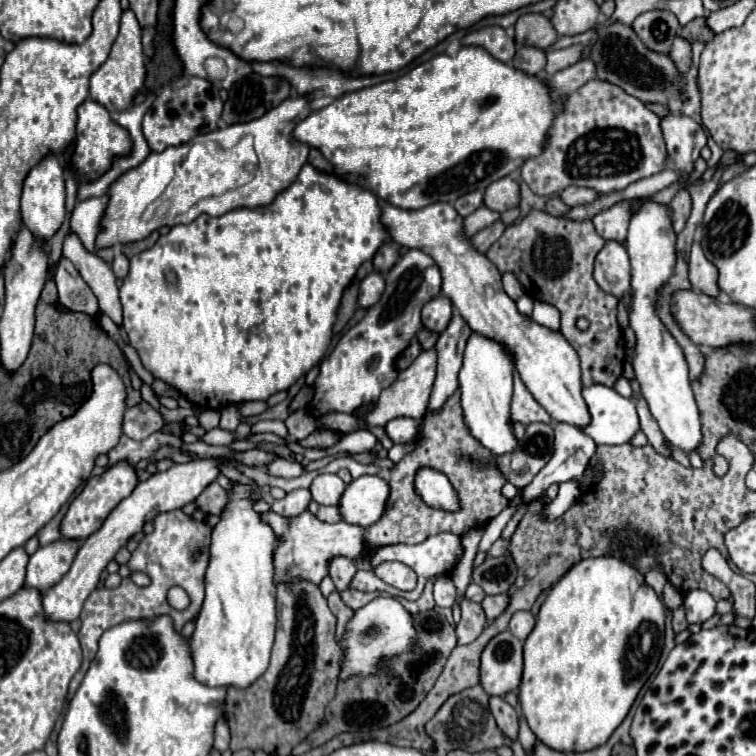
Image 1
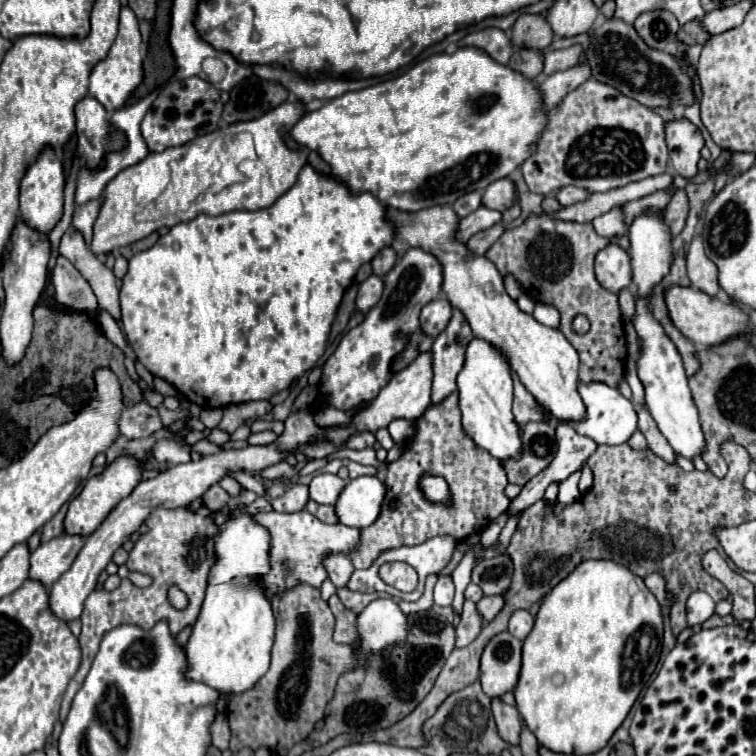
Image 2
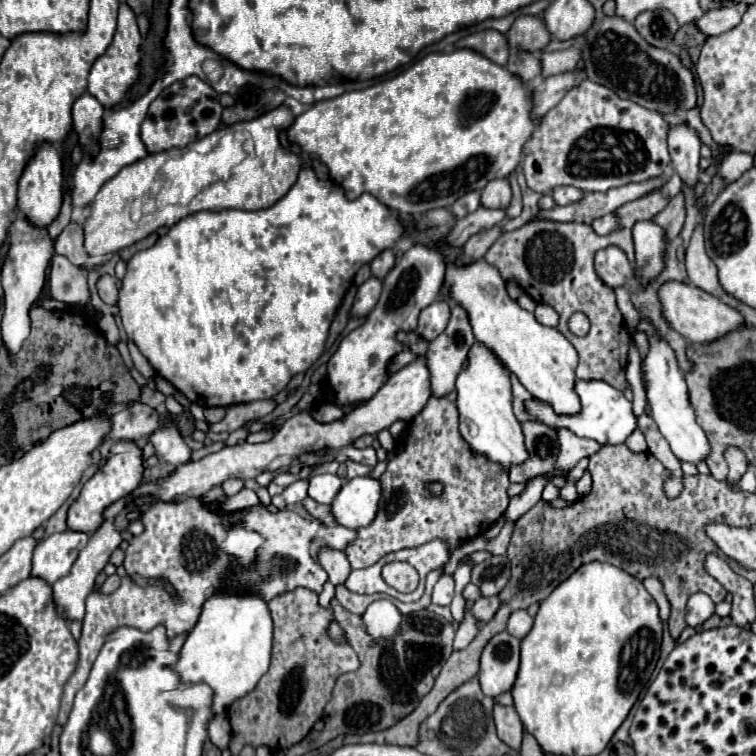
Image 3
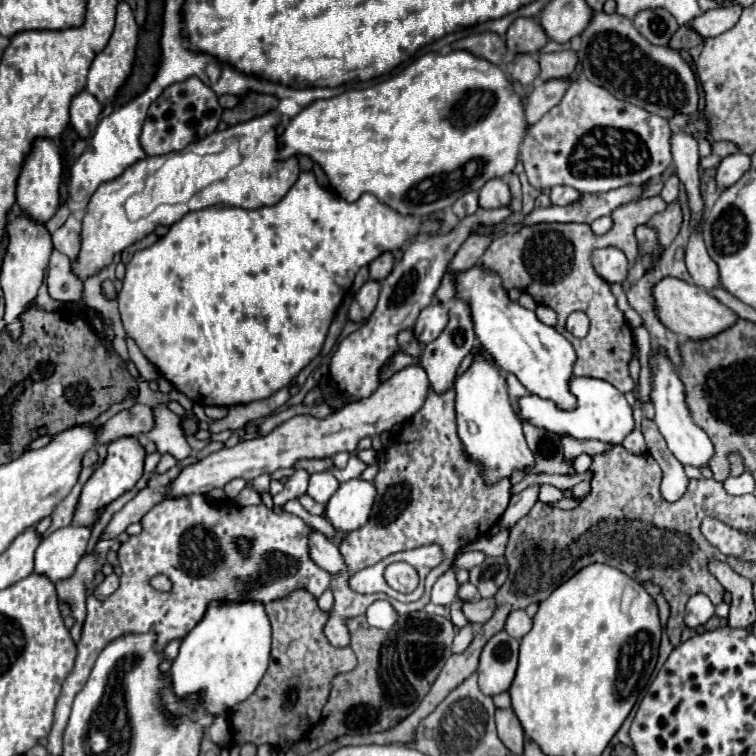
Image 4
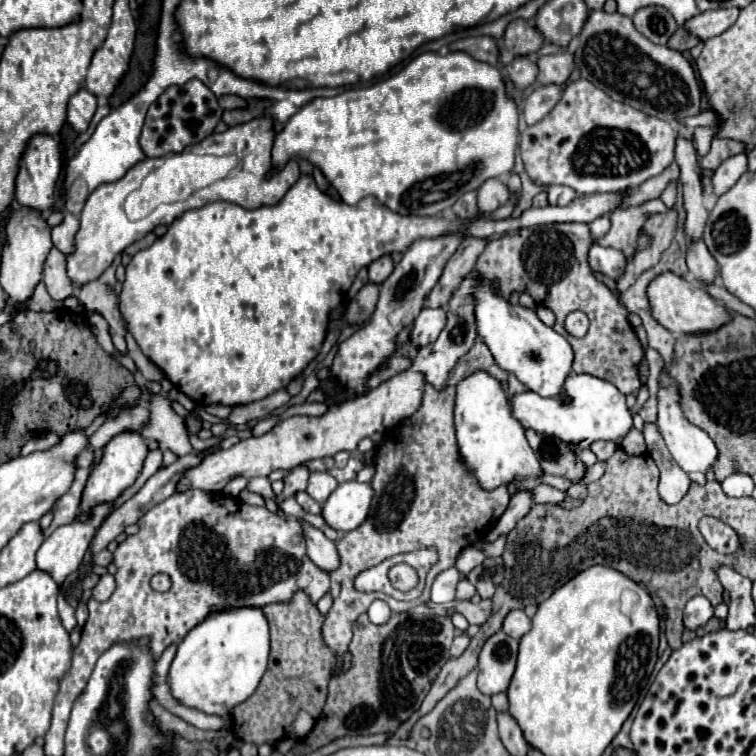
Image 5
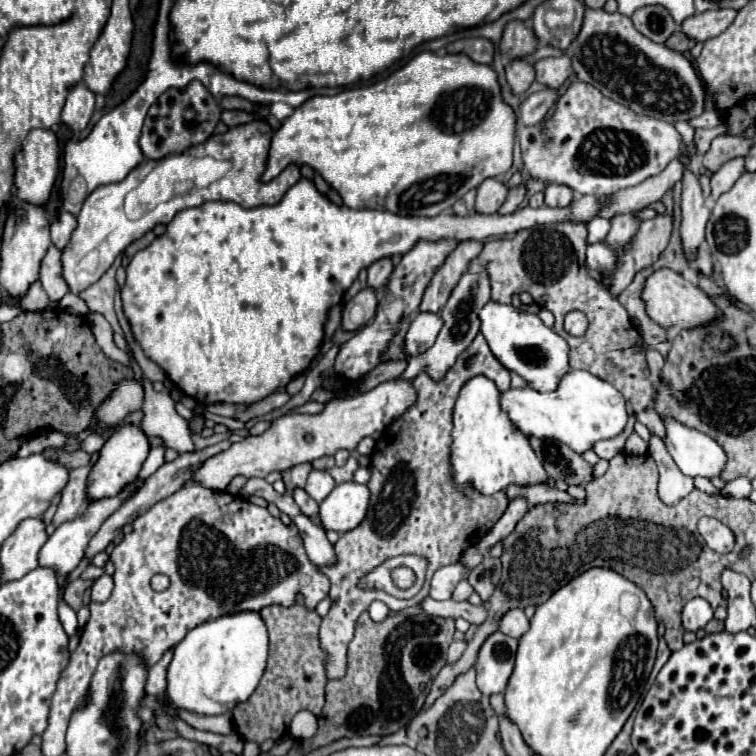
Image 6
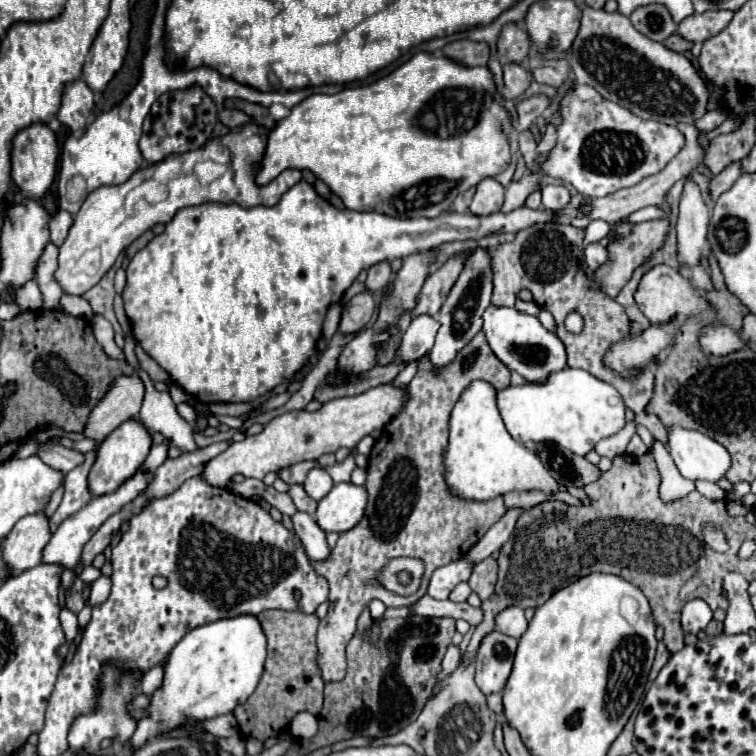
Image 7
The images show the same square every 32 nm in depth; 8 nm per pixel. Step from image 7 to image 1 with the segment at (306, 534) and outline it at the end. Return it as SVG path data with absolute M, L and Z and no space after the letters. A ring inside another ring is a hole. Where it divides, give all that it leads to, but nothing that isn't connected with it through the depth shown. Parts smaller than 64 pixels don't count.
M338 556L338 558L332 558L328 562L328 574L334 580L334 586L338 590L346 590L350 580L352 580L352 576L356 574L356 566L354 566L354 562L350 558Z

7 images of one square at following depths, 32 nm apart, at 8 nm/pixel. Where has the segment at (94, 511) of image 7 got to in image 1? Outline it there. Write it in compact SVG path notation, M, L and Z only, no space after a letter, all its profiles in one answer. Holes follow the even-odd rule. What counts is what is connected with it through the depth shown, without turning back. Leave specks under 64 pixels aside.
M60 538L46 546L40 546L28 562L26 570L26 586L34 586L40 590L52 588L72 566L76 552L80 550L80 540Z

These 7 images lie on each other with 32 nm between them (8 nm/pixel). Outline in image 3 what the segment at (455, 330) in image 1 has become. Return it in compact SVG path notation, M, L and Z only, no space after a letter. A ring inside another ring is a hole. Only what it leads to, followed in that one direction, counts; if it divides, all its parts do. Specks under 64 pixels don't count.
M452 304L450 310L452 316L446 330L430 342L424 354L434 396L444 396L454 390L454 382L462 368L462 362L476 342L468 312L460 304Z

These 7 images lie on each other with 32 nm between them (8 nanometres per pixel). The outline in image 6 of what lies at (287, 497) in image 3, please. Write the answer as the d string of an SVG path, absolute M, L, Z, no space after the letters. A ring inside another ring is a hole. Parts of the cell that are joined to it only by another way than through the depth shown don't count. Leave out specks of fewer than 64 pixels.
M310 462L296 464L296 466L288 468L288 470L284 470L282 472L282 480L286 484L286 492L292 492L292 488L304 488L310 470L312 470L312 464Z

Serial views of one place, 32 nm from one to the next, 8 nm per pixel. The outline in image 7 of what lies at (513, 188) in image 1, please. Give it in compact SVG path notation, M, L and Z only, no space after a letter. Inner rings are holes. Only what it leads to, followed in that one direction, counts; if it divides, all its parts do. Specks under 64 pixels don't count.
M484 178L476 186L476 192L470 204L470 214L488 216L488 214L500 212L502 202L504 202L504 188L494 178Z

